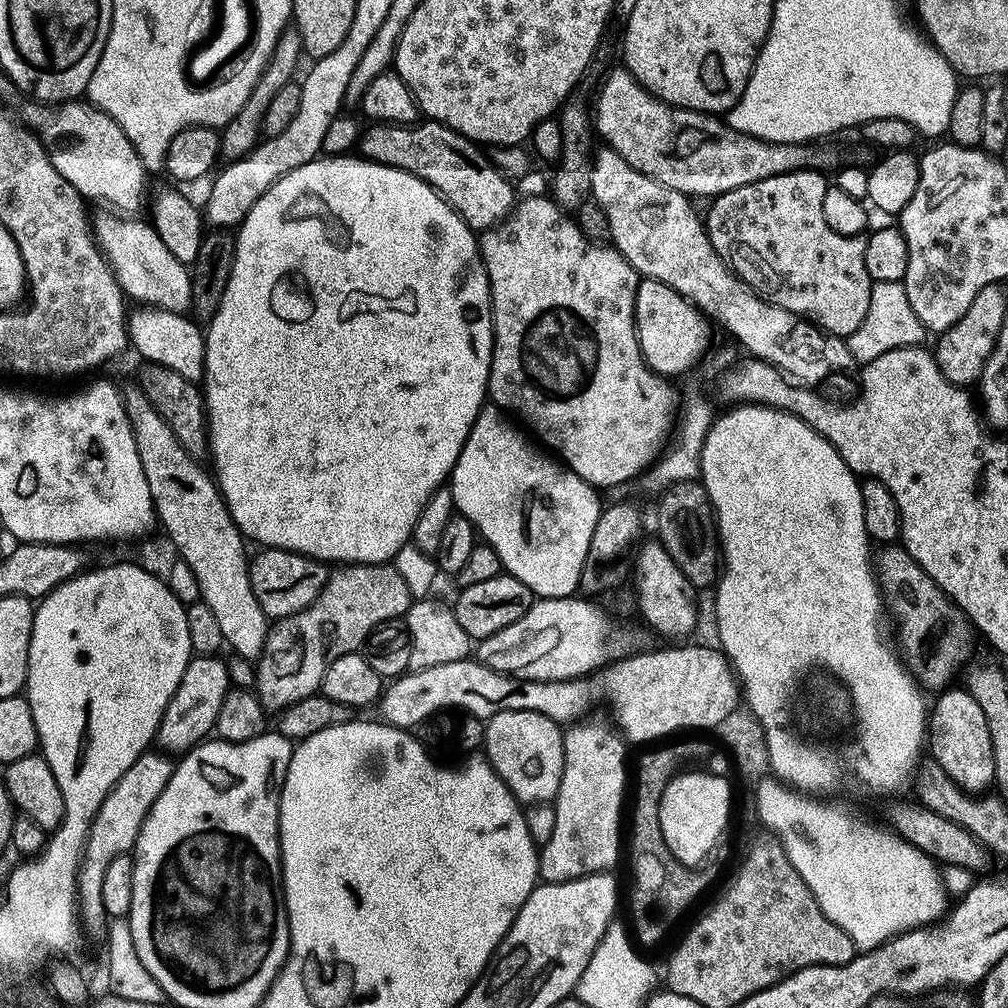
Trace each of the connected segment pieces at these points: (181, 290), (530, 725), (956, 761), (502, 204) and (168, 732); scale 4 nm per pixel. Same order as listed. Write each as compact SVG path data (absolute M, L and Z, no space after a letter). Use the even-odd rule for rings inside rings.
M100 210L91 221L96 242L105 260L112 265L120 289L129 301L137 300L140 306L161 308L171 312L187 313L193 307L192 278L189 269L162 243L151 223L144 224L140 218L117 214L112 210Z
M506 710L487 717L484 726L483 755L492 763L498 778L509 792L514 793L521 805L547 804L555 801L564 769L564 732L561 725L530 710Z
M949 687L941 691L936 701L931 701L930 715L926 720L926 744L932 747L932 756L936 759L937 769L957 784L959 788L971 794L984 794L993 787L996 775L994 774L994 746L990 746L990 730L986 727L986 714L982 714L982 706L974 702L974 698L967 687Z
M424 118L412 124L369 123L360 133L358 152L365 160L409 172L429 184L477 234L483 234L504 221L518 200L513 181L496 169L481 145L439 124L437 120Z
M196 654L188 661L182 674L182 682L178 682L178 690L174 690L172 701L166 706L162 722L156 731L155 743L165 753L183 754L188 749L196 747L215 729L222 698L226 698L230 687L228 668L219 660L220 658L216 654L210 656Z

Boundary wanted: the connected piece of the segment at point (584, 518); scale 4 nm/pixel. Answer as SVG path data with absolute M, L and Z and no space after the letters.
M491 402L485 403L484 407L480 409L478 418L462 446L460 457L456 459L456 464L452 467L450 487L452 489L452 497L456 503L456 512L466 517L471 522L472 527L482 537L483 543L490 545L496 551L503 571L507 575L521 580L537 597L573 595L580 587L580 575L582 574L582 566L586 563L586 554L590 550L590 538L594 535L594 526L598 526L598 518L602 511L602 503L600 504L601 493L593 488L592 485L587 484L582 478L578 478L578 474L574 474L571 468L557 462L551 455L548 455L549 457L543 456L539 452L539 450L541 451L539 447L536 447L537 449L531 448L528 445L527 438L514 425L507 424L503 418L505 419L501 409Z

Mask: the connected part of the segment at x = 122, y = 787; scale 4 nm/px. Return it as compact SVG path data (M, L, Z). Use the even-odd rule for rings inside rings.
M160 750L146 751L136 759L134 766L130 766L130 770L126 770L126 774L122 774L122 778L118 778L110 794L106 794L90 828L76 883L78 911L87 931L89 928L92 932L103 933L107 929L110 917L102 904L102 882L105 880L106 870L109 869L110 862L114 862L114 858L127 856L135 849L136 839L146 822L148 812L154 802L158 802L162 790L166 790L166 782L170 782L173 767L171 755Z

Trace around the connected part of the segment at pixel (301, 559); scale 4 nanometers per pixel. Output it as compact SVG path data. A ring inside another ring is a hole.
M264 548L257 556L255 553L251 557L248 573L254 598L258 598L258 606L262 606L269 621L275 622L298 614L314 603L328 581L330 568L327 563L314 560L311 556L287 552L281 548Z

